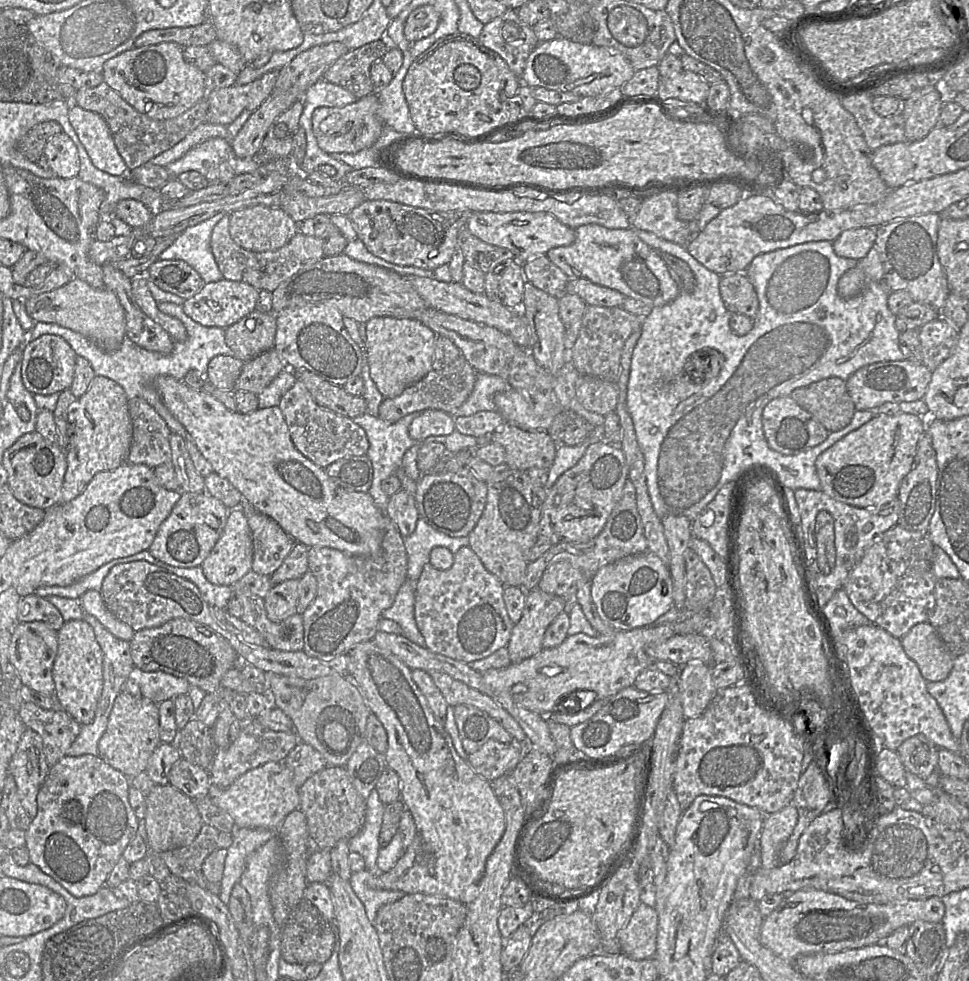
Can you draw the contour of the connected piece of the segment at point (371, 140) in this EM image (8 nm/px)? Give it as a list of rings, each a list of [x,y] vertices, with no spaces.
[[[369,94],[344,107],[320,107],[312,114],[312,129],[319,147],[326,153],[356,153],[371,147],[380,137],[384,122],[378,115],[379,97]]]

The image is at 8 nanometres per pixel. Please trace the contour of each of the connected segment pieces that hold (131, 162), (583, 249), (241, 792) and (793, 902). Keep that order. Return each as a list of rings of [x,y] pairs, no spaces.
[[[107,83],[94,88],[79,89],[75,94],[76,104],[101,115],[109,126],[116,148],[129,171],[169,150],[199,125],[207,123],[209,102],[206,95],[181,115],[165,120],[152,119],[128,104]]]
[[[585,224],[574,231],[575,240],[572,244],[551,248],[546,253],[569,280],[585,278],[652,307],[665,305],[679,295],[679,286],[659,252],[643,242],[634,228],[609,229],[598,224]]]
[[[268,762],[247,771],[227,788],[211,785],[207,796],[214,805],[233,819],[236,828],[264,828],[276,831],[286,816],[299,808],[298,789],[284,762]]]
[[[808,888],[787,896],[764,918],[760,941],[782,959],[794,962],[800,955],[833,954],[874,945],[885,941],[901,926],[911,925],[915,921],[941,922],[944,913],[945,905],[939,897],[888,904],[859,903],[834,893]]]

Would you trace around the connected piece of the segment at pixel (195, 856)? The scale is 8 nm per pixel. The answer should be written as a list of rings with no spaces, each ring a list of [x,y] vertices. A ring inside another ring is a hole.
[[[203,824],[190,845],[155,854],[165,862],[171,874],[219,896],[220,883],[209,882],[202,873],[202,865],[209,854],[218,849],[228,849],[232,842],[233,833],[221,832]]]

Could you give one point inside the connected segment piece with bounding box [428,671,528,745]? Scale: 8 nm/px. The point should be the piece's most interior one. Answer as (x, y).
(455, 692)

